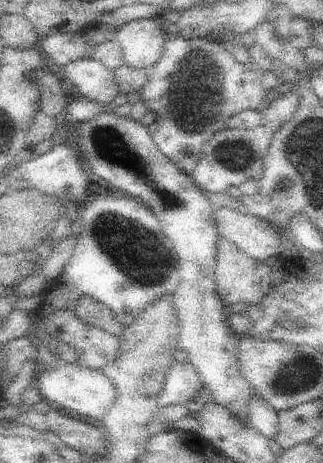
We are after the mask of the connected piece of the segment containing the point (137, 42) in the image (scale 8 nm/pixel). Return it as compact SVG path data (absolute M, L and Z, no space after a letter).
M132 20L116 30L116 40L124 54L124 63L152 74L162 57L168 35L162 32L161 21Z

